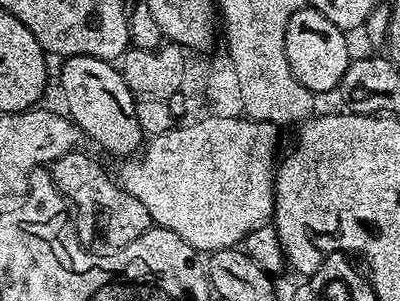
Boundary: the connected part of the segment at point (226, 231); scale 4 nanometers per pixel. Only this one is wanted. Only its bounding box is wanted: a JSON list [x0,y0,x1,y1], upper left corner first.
[120,113,279,253]

